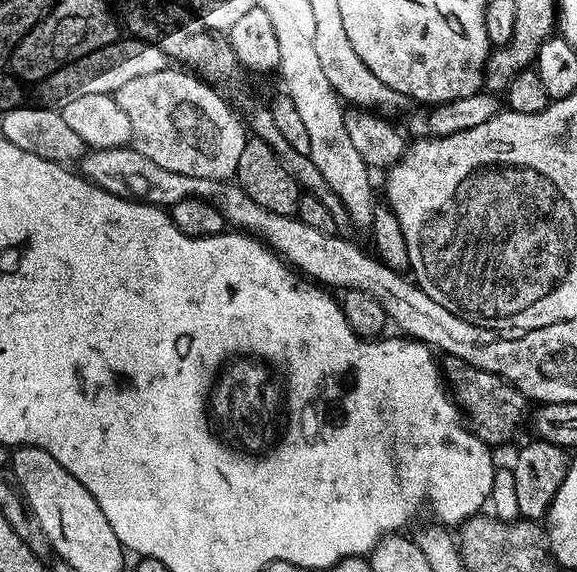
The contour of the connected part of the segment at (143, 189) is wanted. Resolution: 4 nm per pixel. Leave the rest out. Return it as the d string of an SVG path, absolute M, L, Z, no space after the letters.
M131 146L96 148L86 151L79 160L79 166L81 166L81 168L79 167L80 175L84 176L86 180L91 181L95 186L99 186L111 194L121 196L124 200L135 200L142 204L153 204L156 208L166 210L173 209L177 203L183 202L184 199L209 201L217 208L219 214L222 215L226 225L255 236L258 240L268 244L278 256L288 261L298 273L304 274L318 285L328 286L330 289L339 288L339 290L353 289L355 291L365 291L383 306L388 319L393 324L397 323L405 331L402 333L408 339L418 340L420 344L428 344L434 350L442 348L442 353L445 356L454 356L454 354L461 352L464 358L467 356L469 348L473 350L473 344L471 344L473 338L475 336L479 338L479 329L481 329L479 325L472 324L455 314L451 314L451 310L447 310L447 306L439 306L439 302L435 302L435 298L431 298L431 294L424 292L408 275L391 270L391 266L387 266L374 255L370 254L368 256L359 245L353 244L354 241L352 239L345 239L333 232L315 230L315 226L307 226L307 222L298 220L296 215L284 216L283 214L272 213L271 210L267 210L267 208L255 202L255 199L247 194L247 190L237 182L216 180L215 178L191 178L187 174L175 174L175 170L167 170L164 166L158 166L155 162L151 162L151 158L146 158L144 154L139 154L139 150L135 150Z

